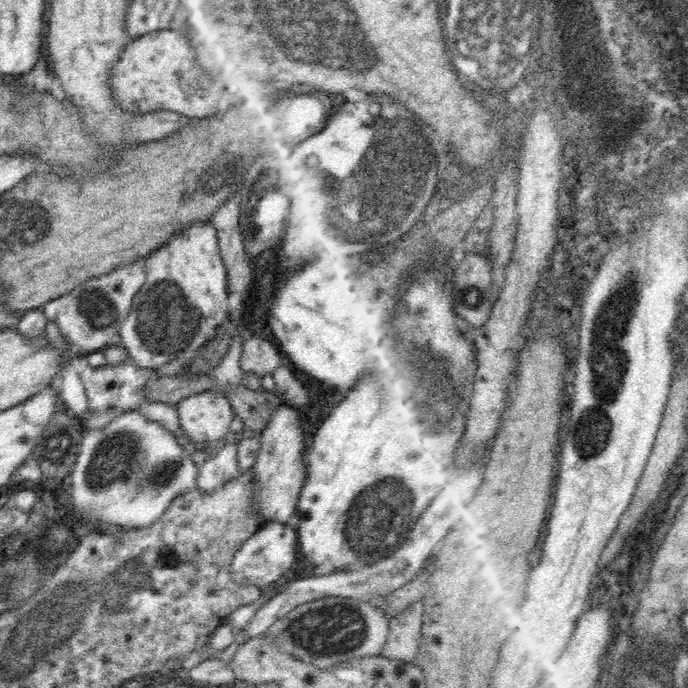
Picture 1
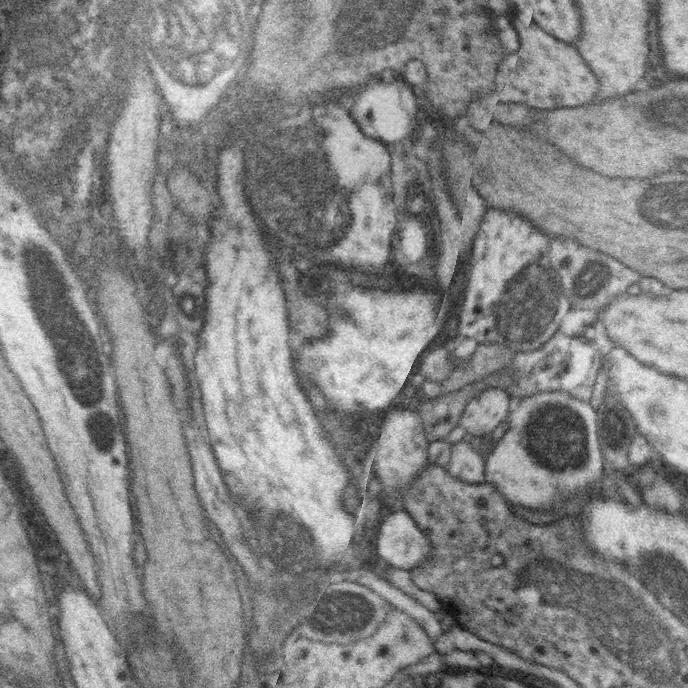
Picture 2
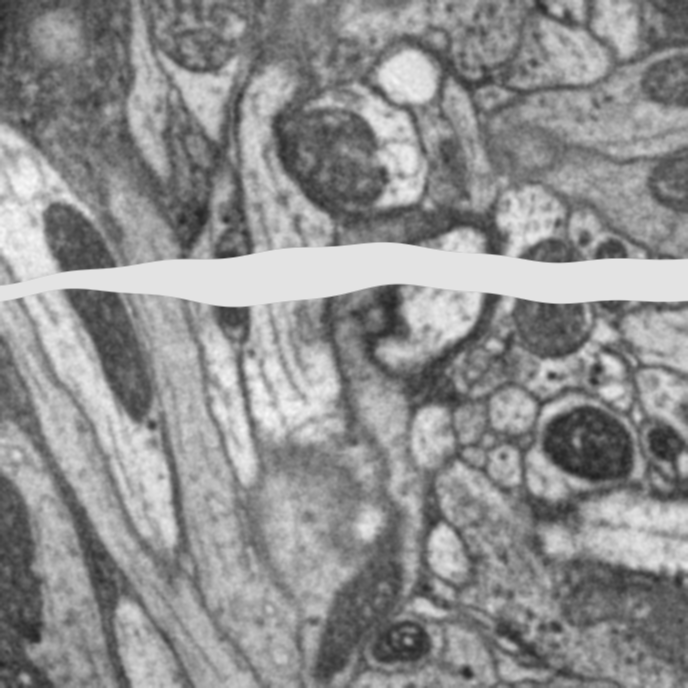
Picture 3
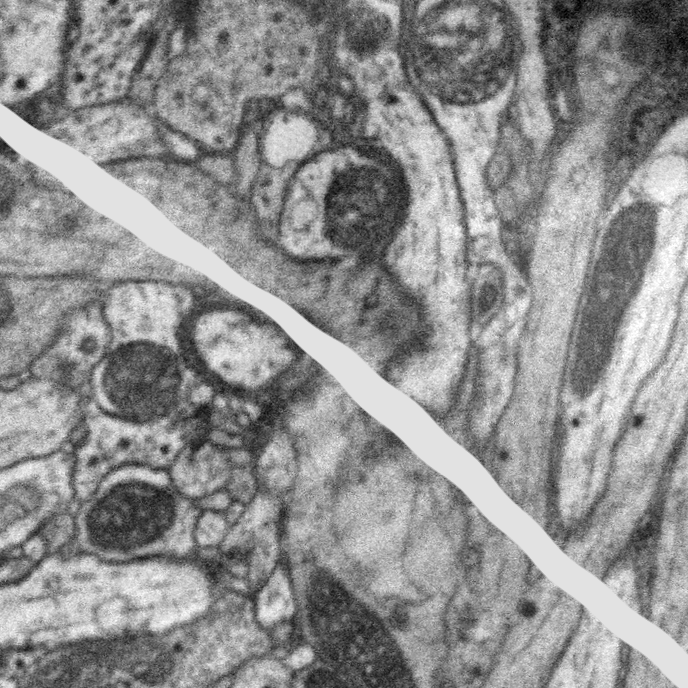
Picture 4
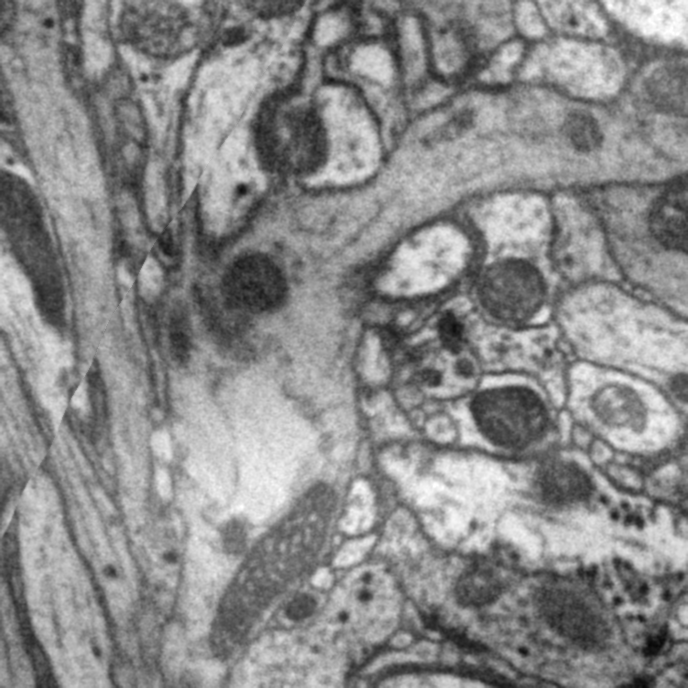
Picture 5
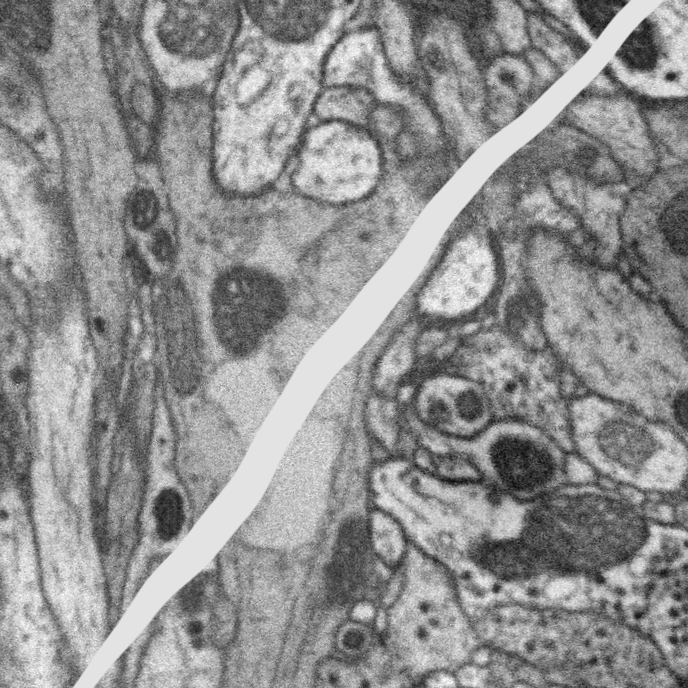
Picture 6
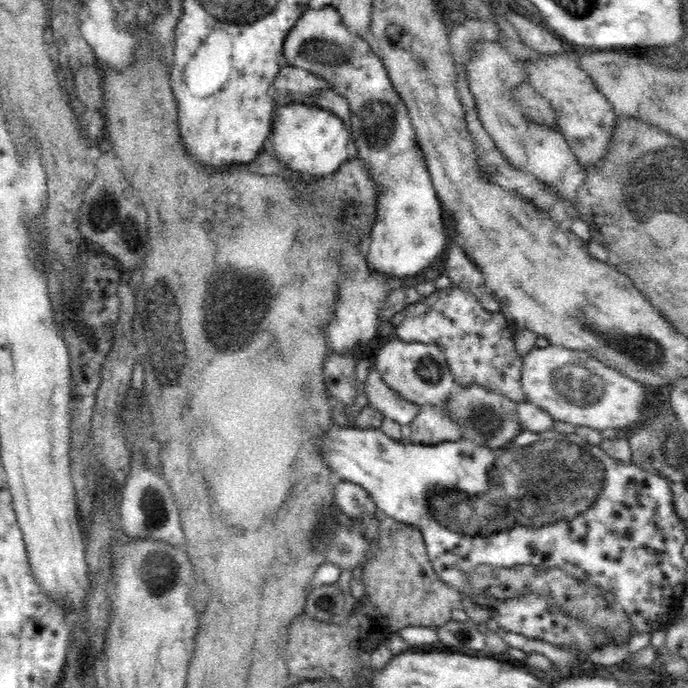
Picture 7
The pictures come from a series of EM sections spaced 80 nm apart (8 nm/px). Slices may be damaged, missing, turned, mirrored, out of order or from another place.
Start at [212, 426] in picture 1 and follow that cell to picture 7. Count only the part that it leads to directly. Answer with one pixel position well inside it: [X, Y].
[419, 371]

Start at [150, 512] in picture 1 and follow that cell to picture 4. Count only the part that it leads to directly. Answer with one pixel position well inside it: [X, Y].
[135, 513]

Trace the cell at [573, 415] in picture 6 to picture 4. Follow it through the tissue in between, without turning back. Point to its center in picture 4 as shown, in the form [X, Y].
[11, 504]

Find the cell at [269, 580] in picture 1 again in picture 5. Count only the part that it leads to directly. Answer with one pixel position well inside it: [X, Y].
[359, 517]

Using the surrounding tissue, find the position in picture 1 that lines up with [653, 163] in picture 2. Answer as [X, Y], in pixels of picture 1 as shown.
[43, 171]

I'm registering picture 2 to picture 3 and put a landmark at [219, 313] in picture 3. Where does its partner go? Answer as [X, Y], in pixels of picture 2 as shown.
[172, 305]

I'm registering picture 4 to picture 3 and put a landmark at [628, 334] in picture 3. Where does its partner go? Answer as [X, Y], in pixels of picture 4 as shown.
[58, 417]

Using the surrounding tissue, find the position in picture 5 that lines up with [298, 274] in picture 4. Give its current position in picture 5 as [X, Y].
[358, 209]

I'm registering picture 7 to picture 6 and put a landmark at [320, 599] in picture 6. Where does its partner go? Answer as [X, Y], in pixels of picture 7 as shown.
[287, 565]

